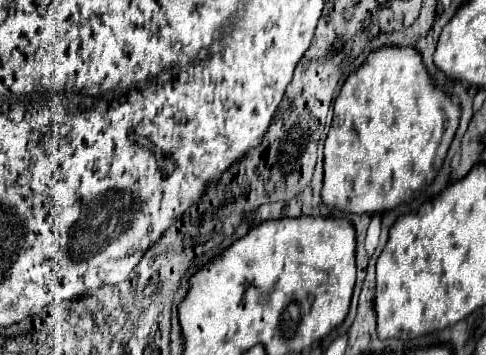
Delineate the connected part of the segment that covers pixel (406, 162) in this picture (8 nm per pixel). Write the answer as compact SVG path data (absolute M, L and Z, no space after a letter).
M384 46L370 52L358 70L346 78L334 102L334 120L324 142L324 204L354 214L376 214L412 200L442 168L448 146L460 124L460 114L458 100L430 78L416 48Z

